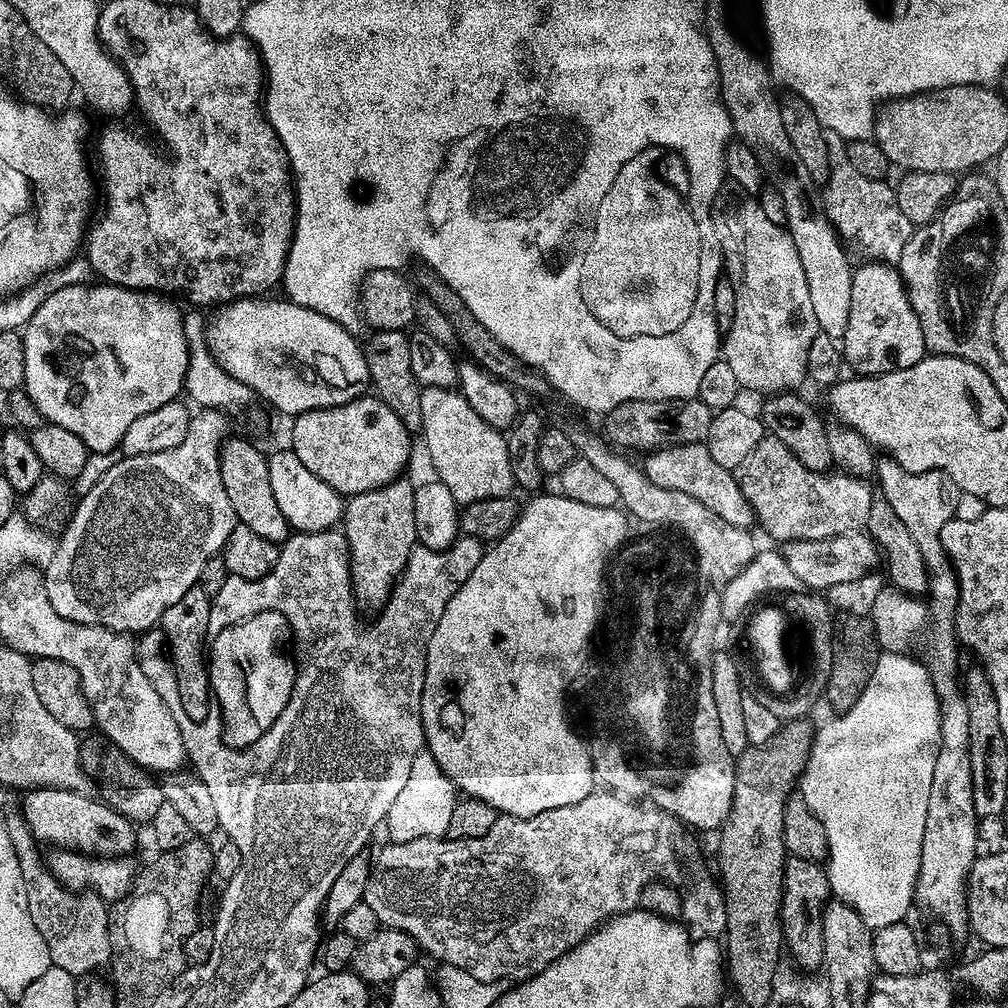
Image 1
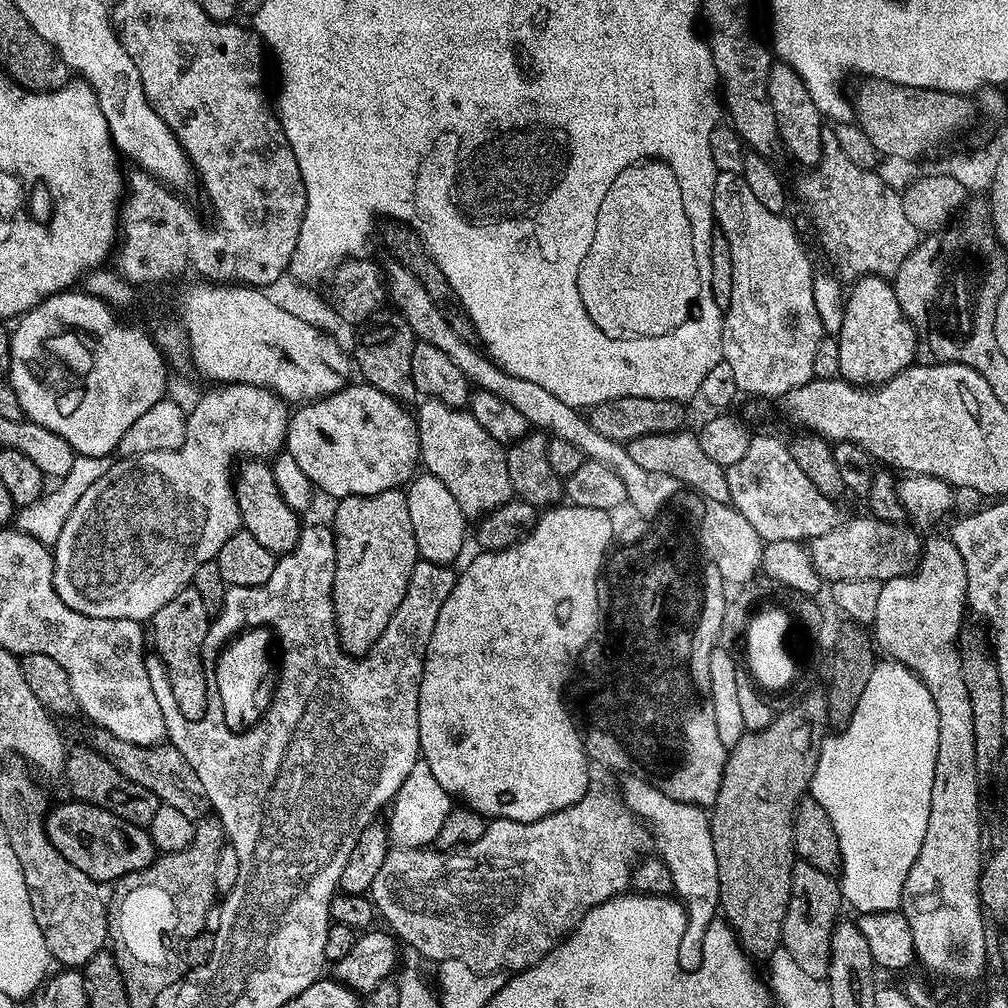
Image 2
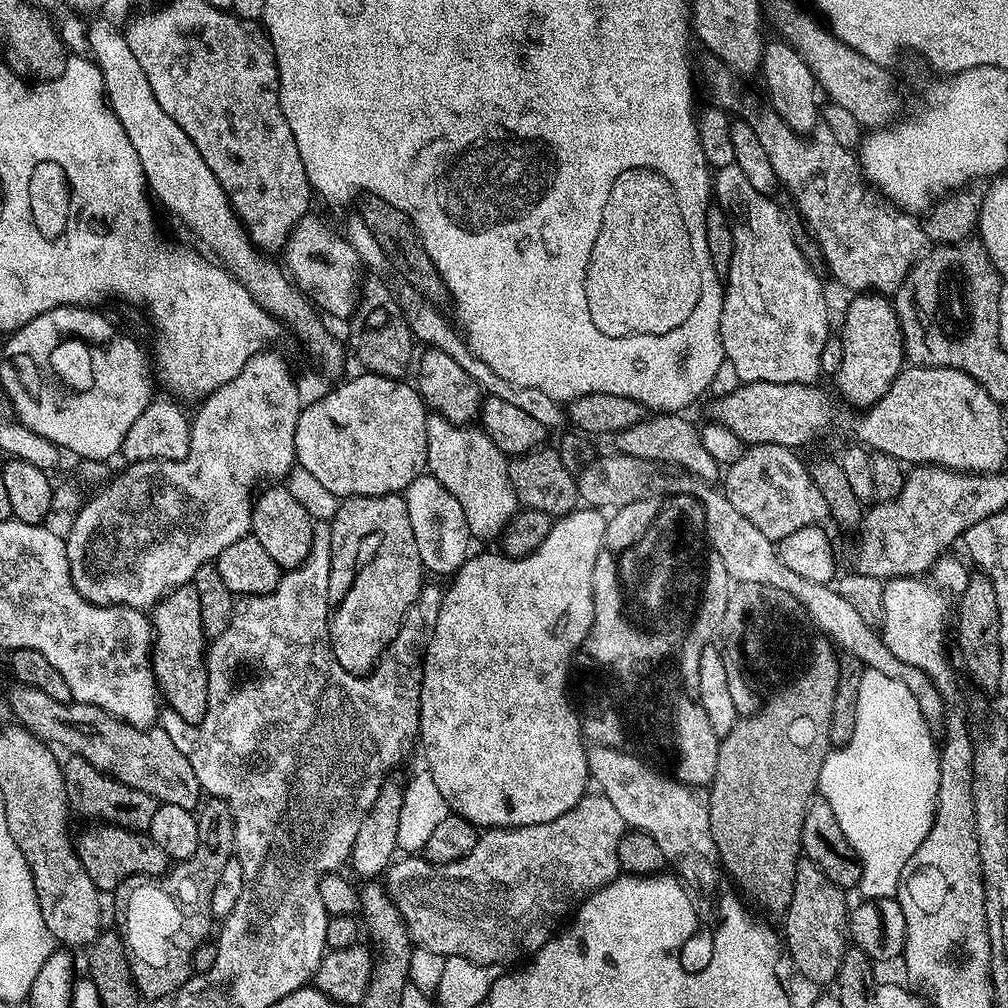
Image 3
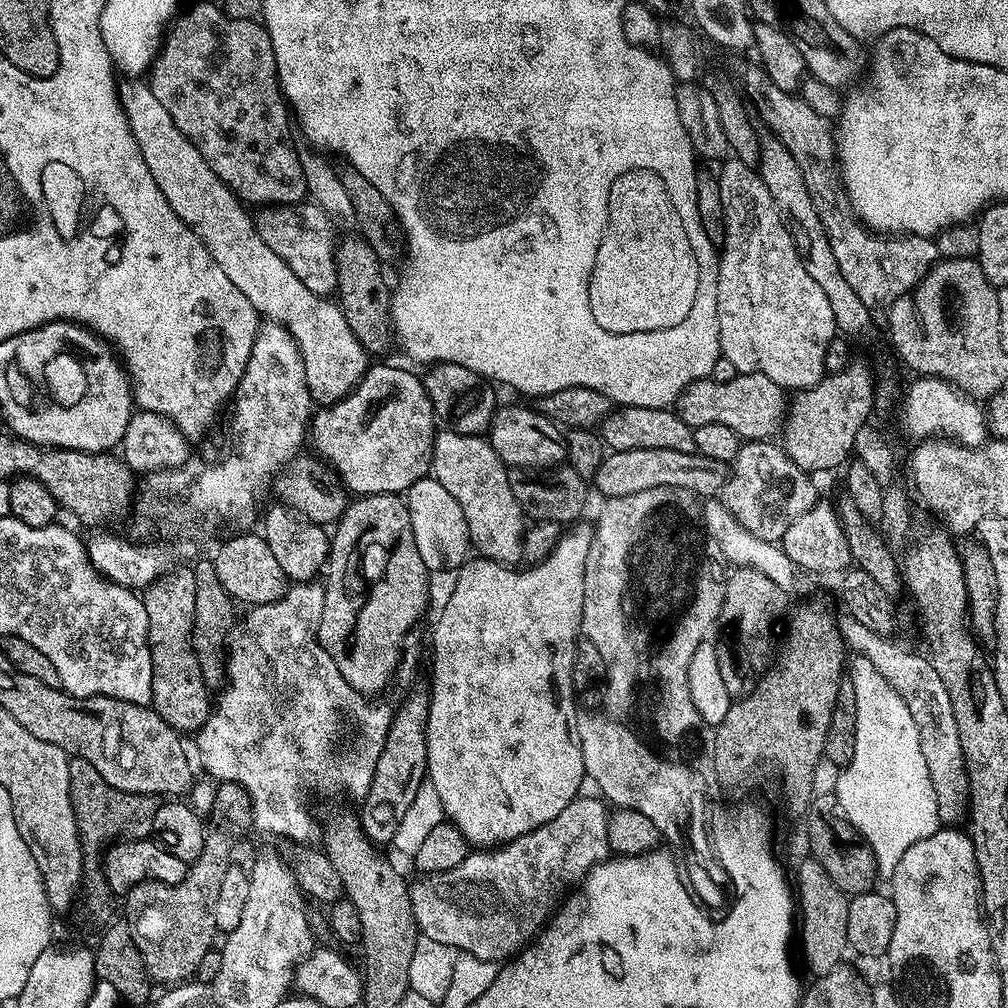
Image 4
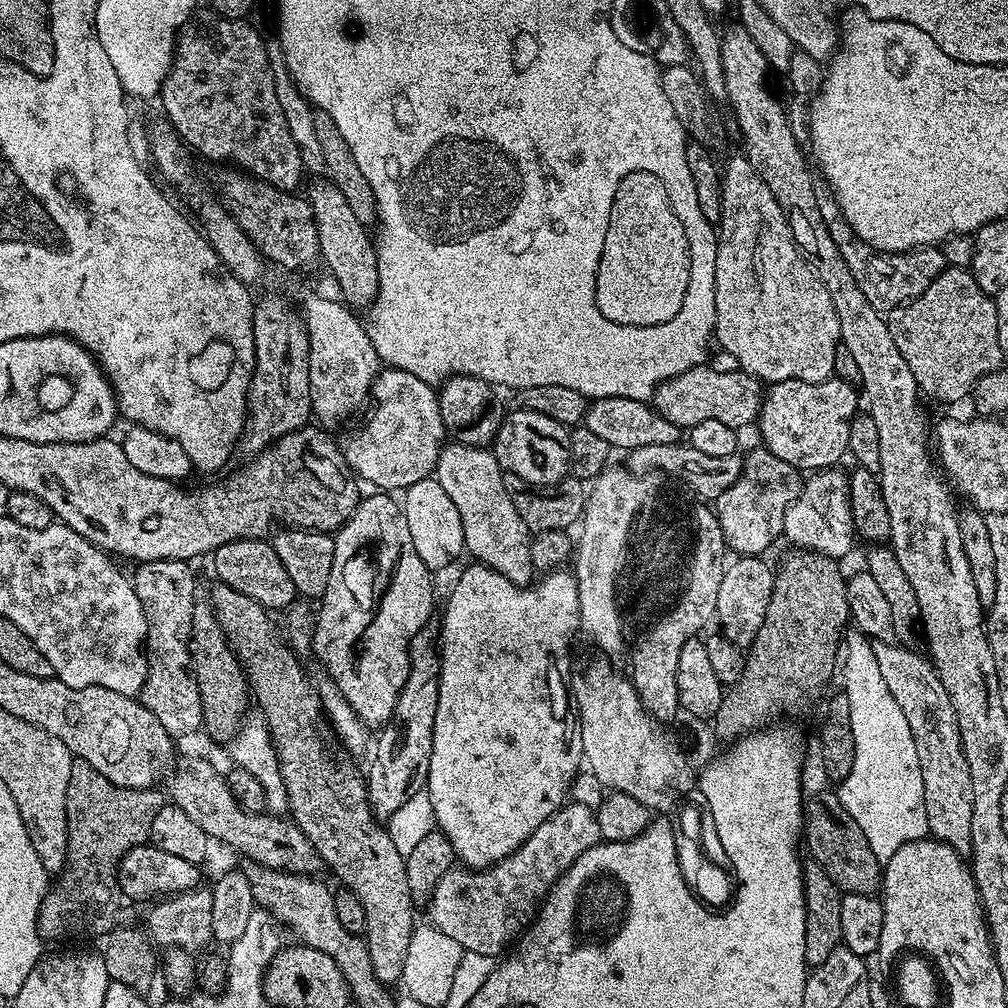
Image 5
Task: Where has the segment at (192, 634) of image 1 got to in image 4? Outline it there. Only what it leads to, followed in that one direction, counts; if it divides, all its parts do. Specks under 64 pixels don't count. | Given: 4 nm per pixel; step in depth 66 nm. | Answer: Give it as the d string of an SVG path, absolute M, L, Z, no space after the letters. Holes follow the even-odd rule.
M191 567L178 568L157 576L155 582L146 589L149 617L176 616L172 624L161 626L160 636L164 640L152 644L151 707L177 732L195 734L208 721L210 715L210 688L203 682L202 670L199 669L191 644L191 627L194 624L194 574Z

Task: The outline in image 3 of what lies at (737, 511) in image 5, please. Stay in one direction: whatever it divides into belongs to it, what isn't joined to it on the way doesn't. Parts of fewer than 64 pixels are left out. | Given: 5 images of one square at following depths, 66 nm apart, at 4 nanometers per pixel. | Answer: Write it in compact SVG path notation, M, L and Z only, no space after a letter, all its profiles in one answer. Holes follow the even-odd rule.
M754 444L745 447L742 458L727 465L722 476L722 491L730 506L734 506L742 518L750 518L773 542L782 541L803 528L823 525L823 520L829 519L826 498L818 494L807 463L796 456L799 455L793 449L777 444Z

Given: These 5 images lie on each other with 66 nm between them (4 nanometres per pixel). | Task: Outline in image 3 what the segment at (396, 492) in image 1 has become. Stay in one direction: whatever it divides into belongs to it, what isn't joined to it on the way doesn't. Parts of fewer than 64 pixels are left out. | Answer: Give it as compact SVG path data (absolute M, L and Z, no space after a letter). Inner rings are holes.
M403 495L349 496L341 504L344 505L330 517L332 526L332 565L330 566L330 582L328 583L328 641L332 647L334 658L338 658L338 662L342 662L342 666L346 666L346 670L357 674L367 674L380 661L380 655L387 650L390 642L398 634L406 610L410 610L410 606L418 598L420 589L426 582L426 571L422 558L418 554L418 543L415 542L414 529L410 524L410 515Z

